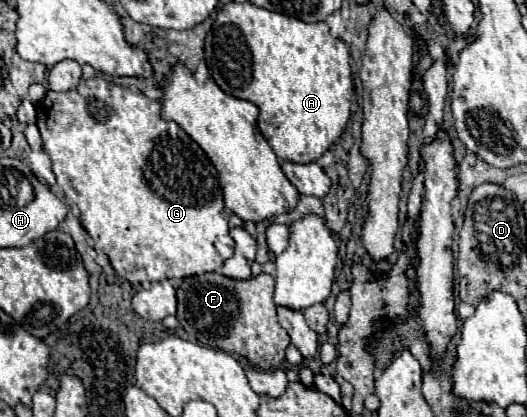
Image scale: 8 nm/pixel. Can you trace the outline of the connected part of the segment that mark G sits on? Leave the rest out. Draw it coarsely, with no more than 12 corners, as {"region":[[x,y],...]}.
{"region":[[102,76],[36,106],[58,184],[134,284],[234,254],[216,168]]}

